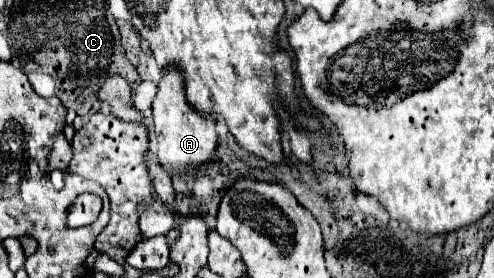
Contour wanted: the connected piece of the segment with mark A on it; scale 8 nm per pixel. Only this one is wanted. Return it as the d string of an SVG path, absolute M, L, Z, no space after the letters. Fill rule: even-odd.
M169 66L161 72L161 82L153 100L153 130L155 130L155 148L157 158L167 174L189 172L195 166L209 162L217 148L217 130L211 116L203 116L189 108L185 100L185 80L177 66Z

